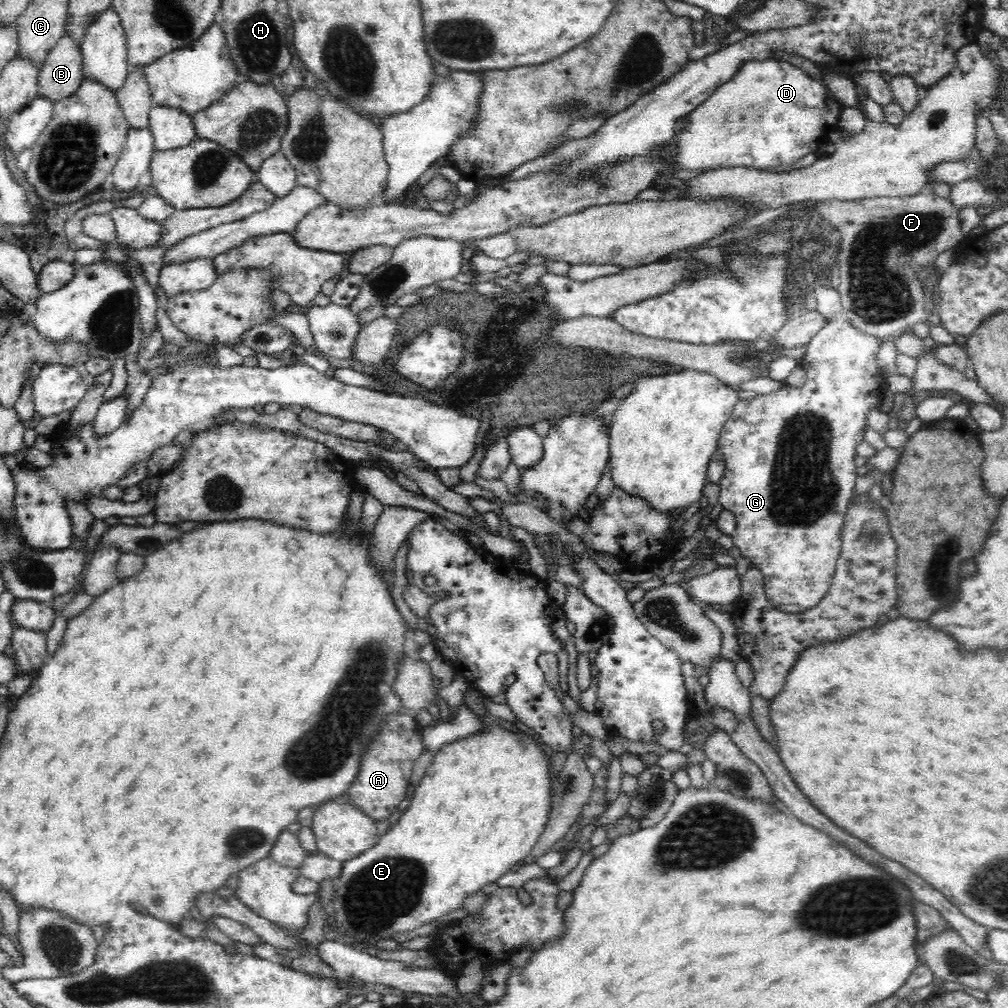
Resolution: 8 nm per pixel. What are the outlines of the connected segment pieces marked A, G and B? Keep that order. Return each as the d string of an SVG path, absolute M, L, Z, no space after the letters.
M413 713L388 714L372 744L366 746L358 776L348 787L351 805L376 822L391 821L397 814L398 804L408 794L412 764L422 754L423 749L421 728L415 721Z
M841 317L829 320L828 324L825 324L810 339L806 354L800 361L807 376L803 385L794 387L783 384L779 390L771 393L757 395L753 399L739 400L735 404L731 418L725 423L723 432L720 434L718 451L724 455L725 471L719 483L721 491L719 503L723 509L734 513L734 517L736 517L736 530L730 534L732 542L740 549L742 557L746 557L751 566L758 568L762 573L768 605L772 605L772 608L781 610L781 612L796 615L804 610L812 609L828 592L836 572L836 563L841 552L840 530L849 505L849 498L852 498L852 494L854 494L856 477L859 476L856 463L854 463L855 456L857 456L856 448L859 442L864 440L864 432L868 428L868 412L876 408L879 398L887 391L887 378L880 373L880 368L876 363L876 354L878 354L881 344L882 339L858 330Z
M65 33L51 48L39 68L40 92L56 101L76 93L84 80L80 45Z

